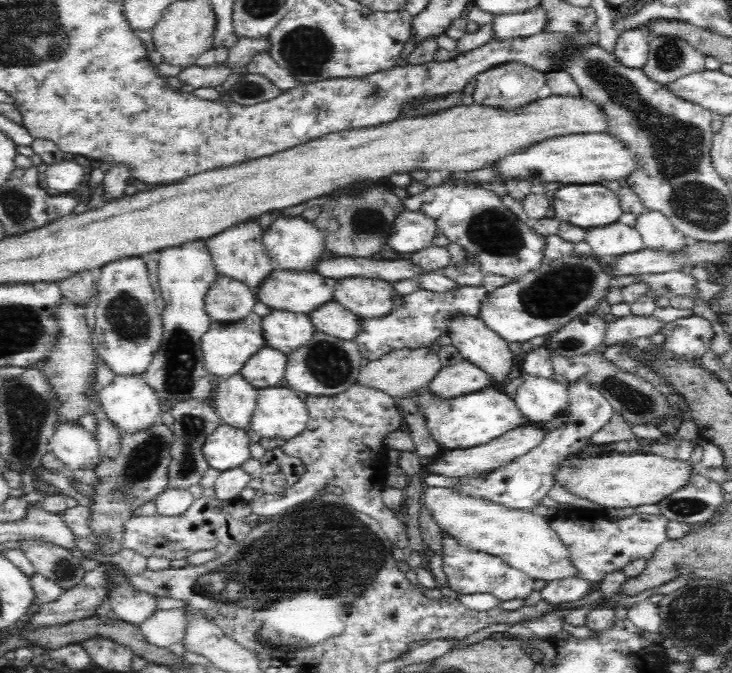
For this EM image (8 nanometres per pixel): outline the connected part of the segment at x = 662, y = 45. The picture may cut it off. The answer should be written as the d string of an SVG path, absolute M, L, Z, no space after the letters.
M660 37L649 42L643 71L664 85L686 74L705 69L705 55L680 38Z

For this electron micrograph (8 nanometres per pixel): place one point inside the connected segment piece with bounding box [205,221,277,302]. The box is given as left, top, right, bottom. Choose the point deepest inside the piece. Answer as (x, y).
(239, 254)

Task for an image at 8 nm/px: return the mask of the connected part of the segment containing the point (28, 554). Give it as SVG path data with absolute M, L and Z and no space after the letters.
M18 538L19 552L36 567L38 575L57 582L64 590L74 588L88 572L72 552L44 538Z

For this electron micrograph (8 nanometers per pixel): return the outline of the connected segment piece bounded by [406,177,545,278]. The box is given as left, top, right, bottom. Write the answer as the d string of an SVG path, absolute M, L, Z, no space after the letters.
M445 178L444 185L432 187L432 190L410 198L406 202L406 209L419 210L432 218L439 233L444 233L450 241L476 255L476 264L483 272L515 278L538 270L544 237L521 222L494 192L475 187L476 184L466 185L454 178Z

